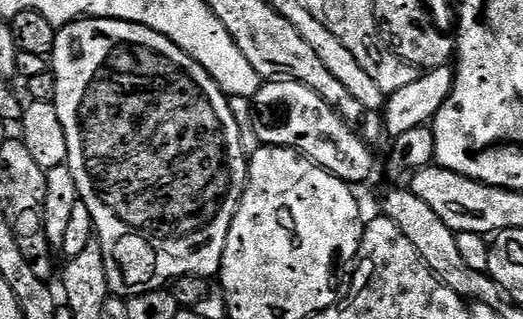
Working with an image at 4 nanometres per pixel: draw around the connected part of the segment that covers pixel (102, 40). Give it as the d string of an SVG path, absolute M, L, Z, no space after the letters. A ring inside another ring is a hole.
M81 17L68 25L61 25L56 30L54 47L50 54L50 69L58 78L58 92L55 107L58 119L62 119L62 131L66 131L67 165L74 183L78 187L80 201L86 203L90 211L95 240L100 242L102 255L106 263L108 288L115 296L130 298L142 295L146 291L165 288L180 277L202 277L212 279L219 274L222 255L226 251L226 235L230 235L230 223L240 206L244 189L248 186L249 154L240 142L240 128L230 111L228 97L218 83L190 55L145 25L133 21L119 21L109 17Z

